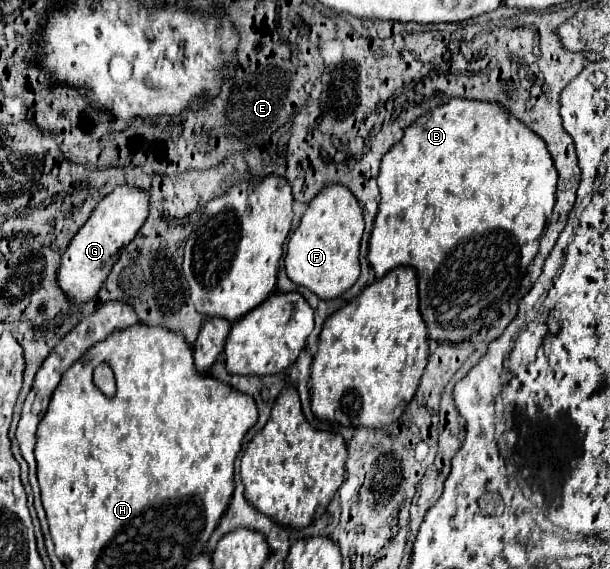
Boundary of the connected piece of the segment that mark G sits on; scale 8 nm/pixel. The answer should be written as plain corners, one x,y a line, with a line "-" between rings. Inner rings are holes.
129,186
115,188
97,204
89,220
81,226
81,230
67,246
57,266
57,284
65,292
69,302
85,304
99,294
103,282
107,280
113,264
119,258
119,250
123,250
135,238
135,234
139,232
147,218
147,212
149,212
147,192

